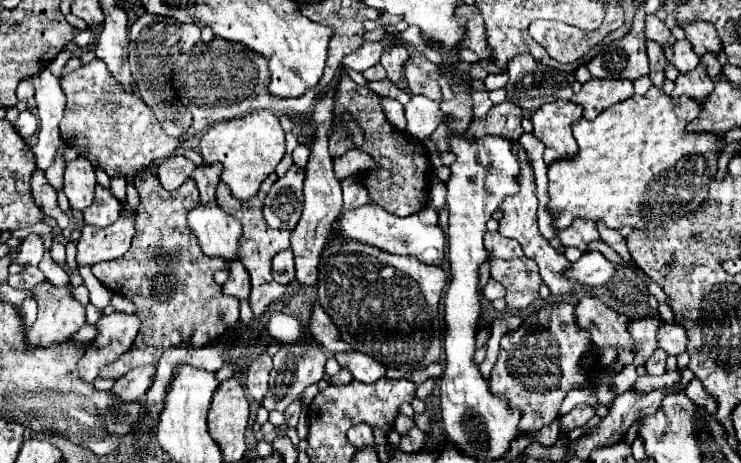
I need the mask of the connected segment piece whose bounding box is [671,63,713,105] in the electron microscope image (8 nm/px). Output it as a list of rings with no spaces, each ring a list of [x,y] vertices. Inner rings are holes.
[[[699,63],[691,73],[681,73],[675,81],[675,89],[671,93],[671,97],[679,99],[679,97],[693,97],[697,103],[705,103],[705,97],[709,97],[713,93],[713,81],[707,77],[703,63]]]

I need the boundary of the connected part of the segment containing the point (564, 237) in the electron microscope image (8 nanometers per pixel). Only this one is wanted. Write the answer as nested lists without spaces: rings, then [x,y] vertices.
[[[576,219],[571,227],[563,230],[563,233],[559,233],[559,239],[563,241],[563,245],[571,245],[581,251],[587,251],[589,243],[601,241],[597,225],[591,221],[583,221],[583,219]]]

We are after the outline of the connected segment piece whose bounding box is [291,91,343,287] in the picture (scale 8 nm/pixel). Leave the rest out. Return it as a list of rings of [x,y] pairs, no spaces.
[[[327,91],[315,105],[313,113],[313,123],[317,125],[317,135],[311,143],[311,157],[305,169],[305,201],[303,201],[303,215],[297,227],[291,233],[291,249],[295,253],[295,271],[297,271],[297,281],[303,287],[315,287],[317,283],[317,265],[319,265],[319,255],[323,247],[327,245],[327,239],[331,235],[333,223],[341,215],[343,199],[341,199],[341,183],[333,173],[333,159],[327,151],[327,135],[331,131],[331,119],[333,119],[333,99],[335,91]]]

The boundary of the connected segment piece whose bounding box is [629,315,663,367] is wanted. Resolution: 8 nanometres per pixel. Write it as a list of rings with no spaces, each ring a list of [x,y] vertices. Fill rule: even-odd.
[[[645,315],[631,323],[629,331],[637,339],[635,347],[639,351],[639,355],[635,355],[635,361],[633,361],[635,367],[639,367],[641,361],[647,361],[647,357],[651,357],[651,353],[657,349],[657,327],[661,323],[663,319],[657,315]]]

